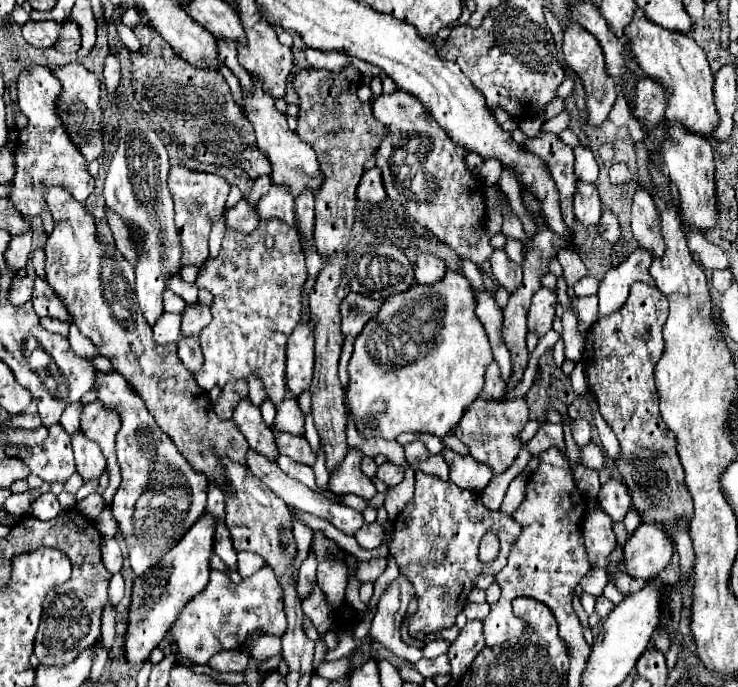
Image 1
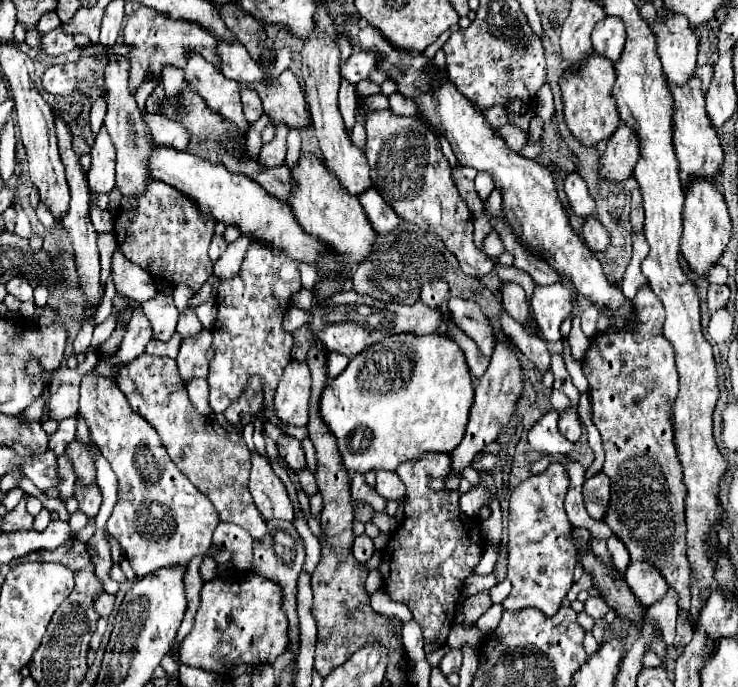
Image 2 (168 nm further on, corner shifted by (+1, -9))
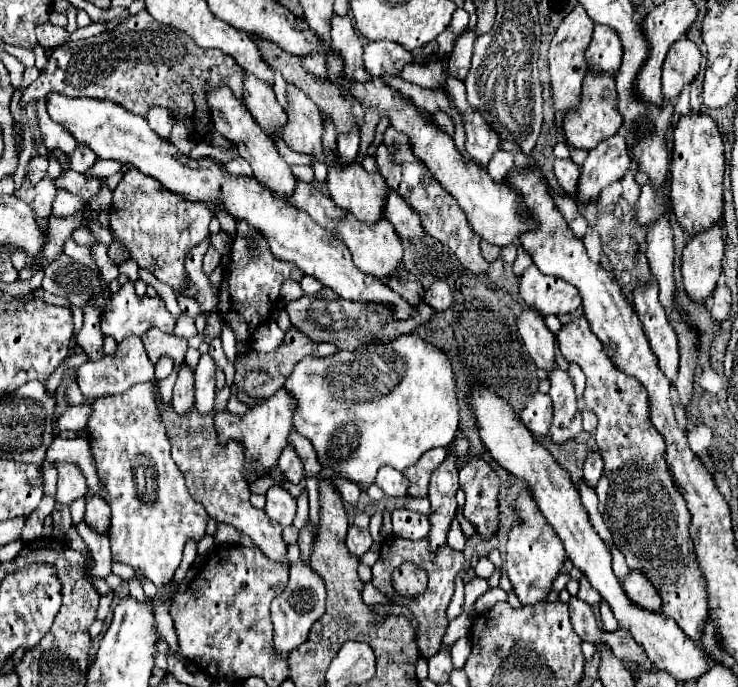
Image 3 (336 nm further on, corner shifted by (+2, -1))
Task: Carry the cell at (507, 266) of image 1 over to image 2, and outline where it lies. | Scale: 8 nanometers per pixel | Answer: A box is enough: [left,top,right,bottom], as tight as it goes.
[503,281,535,327]

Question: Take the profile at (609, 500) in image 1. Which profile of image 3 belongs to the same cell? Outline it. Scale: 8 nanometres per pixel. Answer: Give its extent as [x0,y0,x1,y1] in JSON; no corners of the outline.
[584,451,604,489]

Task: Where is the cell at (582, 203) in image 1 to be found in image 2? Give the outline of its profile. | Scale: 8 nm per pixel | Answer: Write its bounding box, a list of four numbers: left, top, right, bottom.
[565,173,595,219]

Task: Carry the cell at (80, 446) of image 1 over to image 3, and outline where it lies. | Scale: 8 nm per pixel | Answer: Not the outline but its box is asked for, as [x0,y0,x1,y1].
[84,495,110,533]

